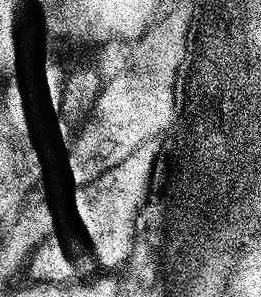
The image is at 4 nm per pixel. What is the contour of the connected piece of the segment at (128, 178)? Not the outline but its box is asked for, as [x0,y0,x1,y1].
[71,152,149,268]

